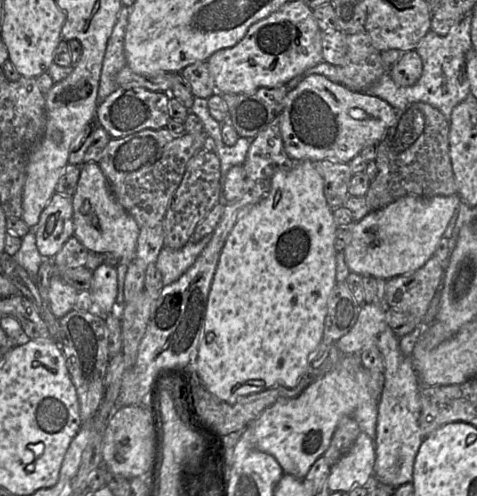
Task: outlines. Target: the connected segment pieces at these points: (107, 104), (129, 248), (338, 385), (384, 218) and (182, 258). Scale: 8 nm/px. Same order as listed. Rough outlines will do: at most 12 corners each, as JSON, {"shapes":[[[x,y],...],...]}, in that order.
{"shapes":[[[118,88],[95,122],[112,139],[166,128],[169,92]],[[97,162],[81,166],[73,235],[87,250],[134,260],[140,227]],[[359,354],[248,428],[303,480],[343,417],[375,441],[374,381]],[[458,195],[404,196],[352,222],[350,272],[386,281],[434,256]],[[211,236],[180,249],[163,247],[156,266],[167,286],[195,262]]]}

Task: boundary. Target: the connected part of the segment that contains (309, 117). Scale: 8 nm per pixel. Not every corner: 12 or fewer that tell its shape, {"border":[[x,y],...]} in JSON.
{"border":[[323,75],[279,114],[296,160],[349,163],[379,144],[389,103]]}

